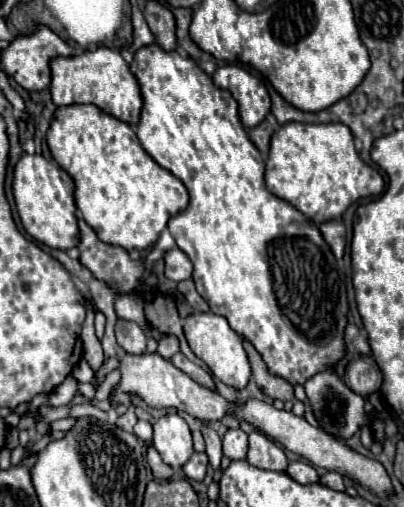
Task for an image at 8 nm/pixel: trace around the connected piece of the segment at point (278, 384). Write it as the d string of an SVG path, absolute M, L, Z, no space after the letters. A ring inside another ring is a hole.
M244 339L244 349L248 353L248 359L250 359L250 365L252 365L252 377L254 381L258 383L258 387L262 387L262 391L272 397L272 399L282 399L282 401L292 401L294 399L294 391L292 391L292 385L278 377L278 375L272 375L266 367L266 363L262 361L260 353L254 349L254 345L250 341Z

